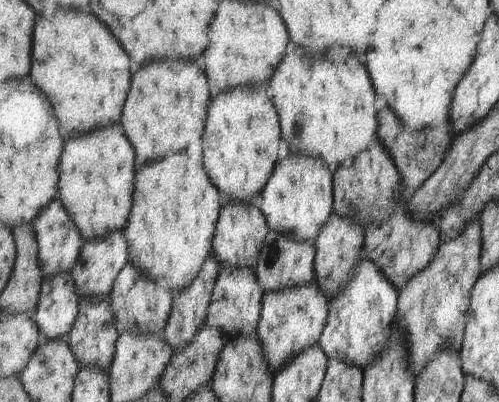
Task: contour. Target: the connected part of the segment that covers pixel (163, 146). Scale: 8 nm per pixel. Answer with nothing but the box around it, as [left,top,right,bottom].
[123,59,211,169]

